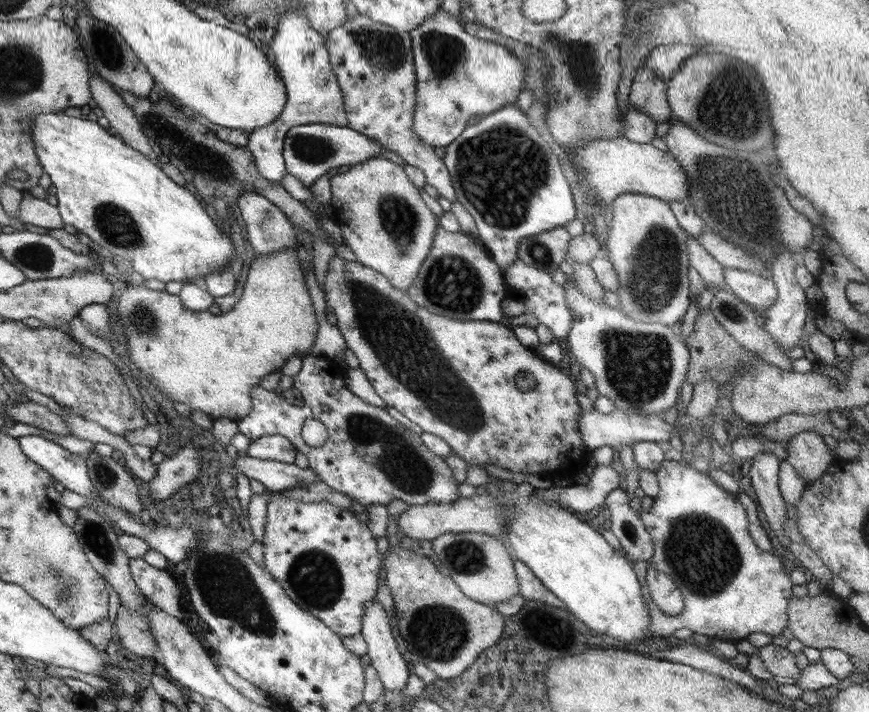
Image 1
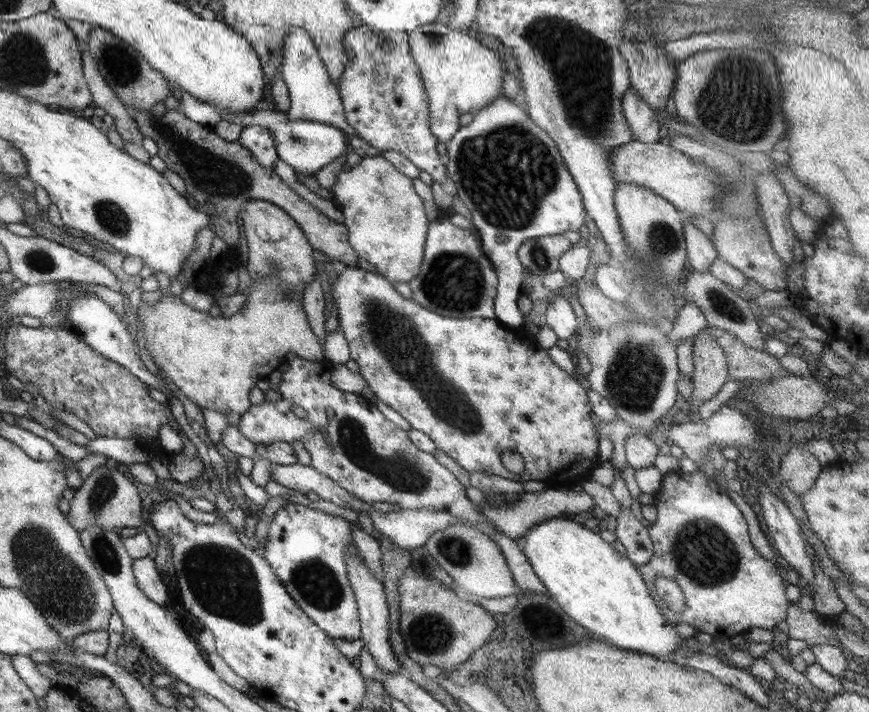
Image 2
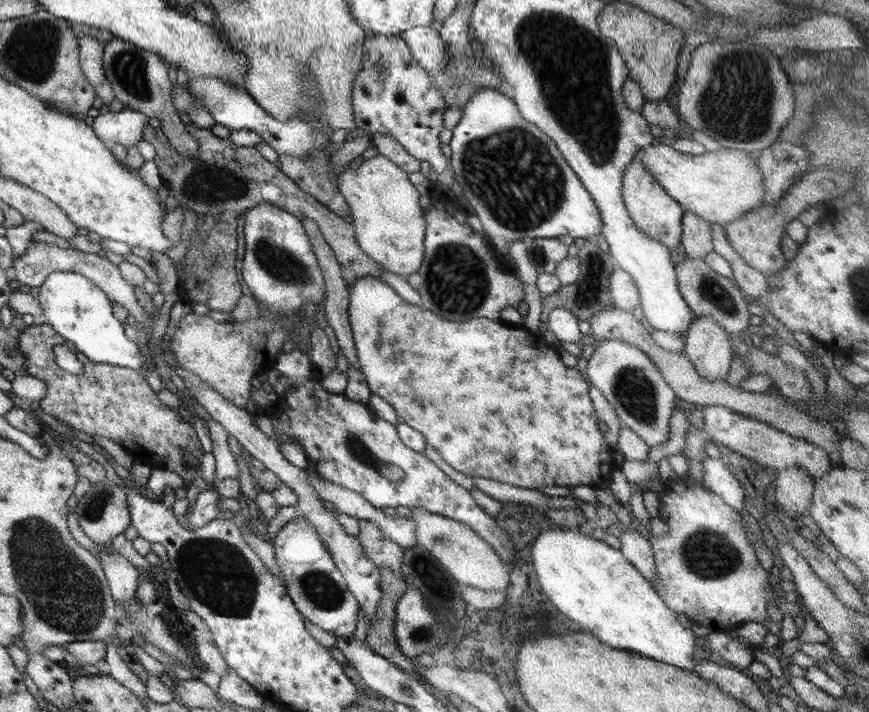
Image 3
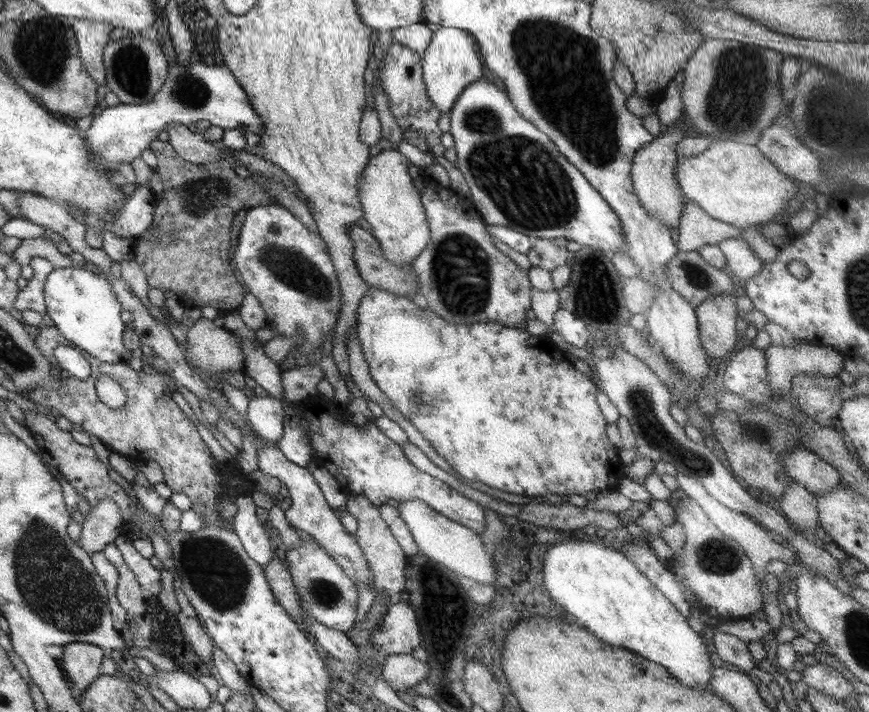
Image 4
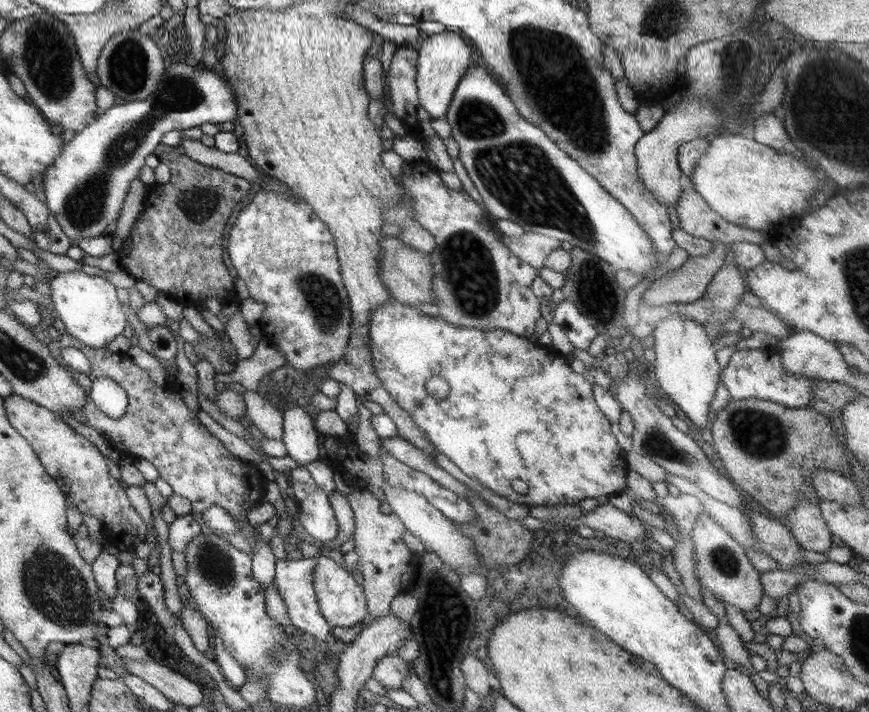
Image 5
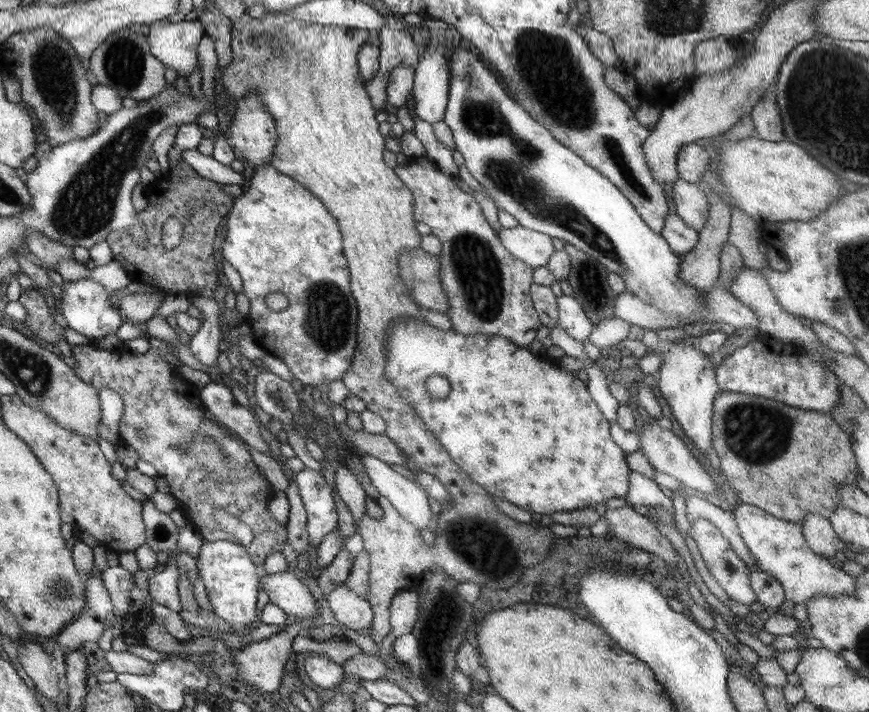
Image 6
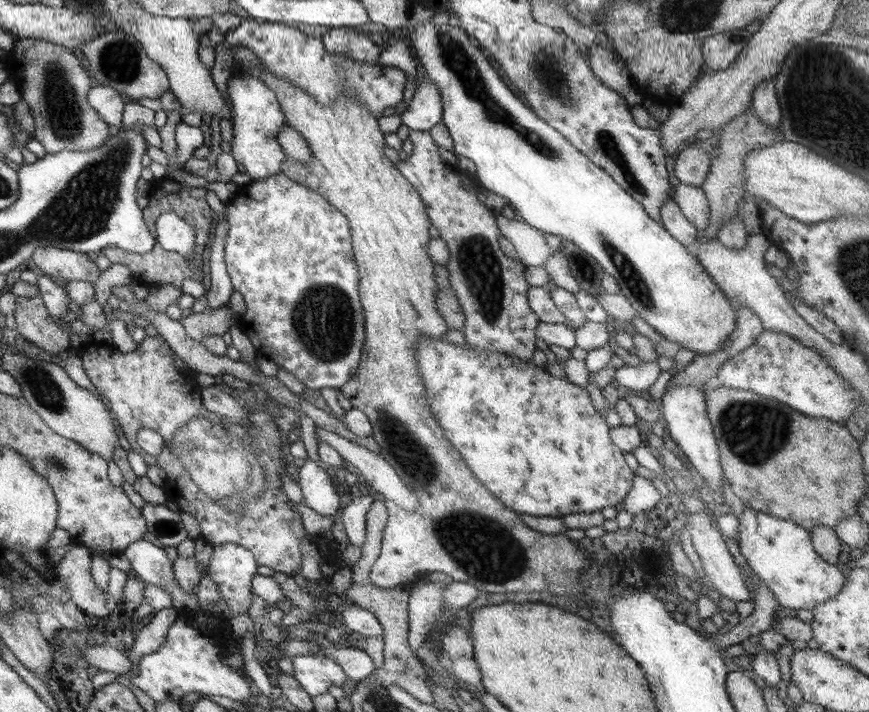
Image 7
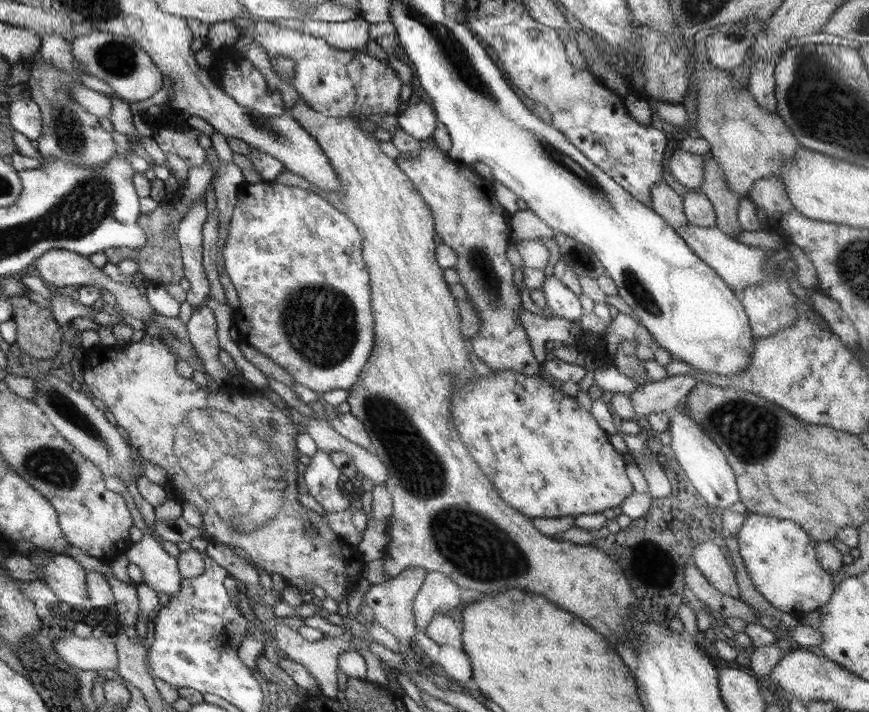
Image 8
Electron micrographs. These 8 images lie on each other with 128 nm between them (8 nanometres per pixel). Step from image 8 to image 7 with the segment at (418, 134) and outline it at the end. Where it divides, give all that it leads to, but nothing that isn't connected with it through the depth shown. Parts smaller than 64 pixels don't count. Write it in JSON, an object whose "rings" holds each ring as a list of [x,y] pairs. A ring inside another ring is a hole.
{"rings":[[[423,78],[417,83],[413,98],[407,109],[402,110],[400,122],[408,129],[427,131],[441,120],[441,96],[438,89],[430,82],[429,78]]]}

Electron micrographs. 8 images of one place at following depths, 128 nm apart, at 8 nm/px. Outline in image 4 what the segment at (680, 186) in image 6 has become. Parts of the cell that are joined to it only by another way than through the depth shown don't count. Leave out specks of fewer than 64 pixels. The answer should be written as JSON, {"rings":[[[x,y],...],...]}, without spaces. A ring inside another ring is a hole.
{"rings":[[[687,201],[678,220],[676,248],[681,252],[697,251],[701,246],[711,246],[728,239],[739,238],[740,230],[711,218],[697,206]]]}

